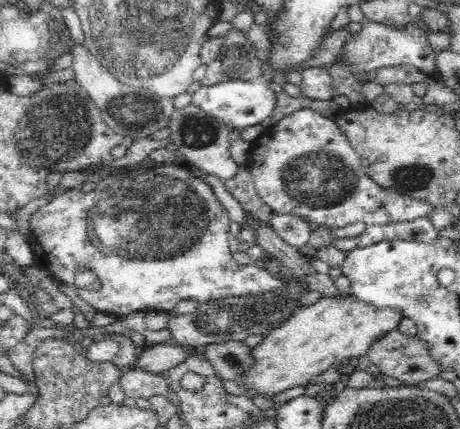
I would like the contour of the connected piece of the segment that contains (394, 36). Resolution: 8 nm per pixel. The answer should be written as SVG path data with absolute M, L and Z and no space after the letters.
M365 21L363 27L355 33L352 39L348 39L342 47L342 56L350 60L352 66L358 63L360 72L368 73L370 70L380 67L396 67L396 65L408 64L419 69L426 77L439 78L435 63L436 53L429 45L425 32L419 23L409 23L404 29L381 23Z

